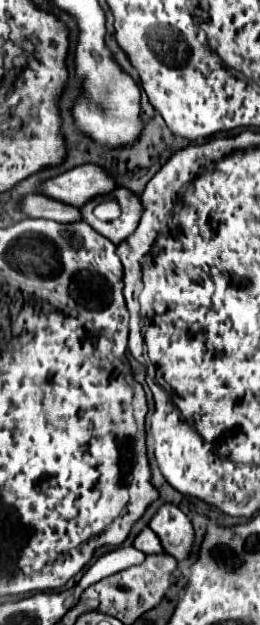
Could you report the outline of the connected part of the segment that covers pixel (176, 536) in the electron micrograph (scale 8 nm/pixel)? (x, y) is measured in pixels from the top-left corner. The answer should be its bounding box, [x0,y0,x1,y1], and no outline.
[150,504,194,560]

